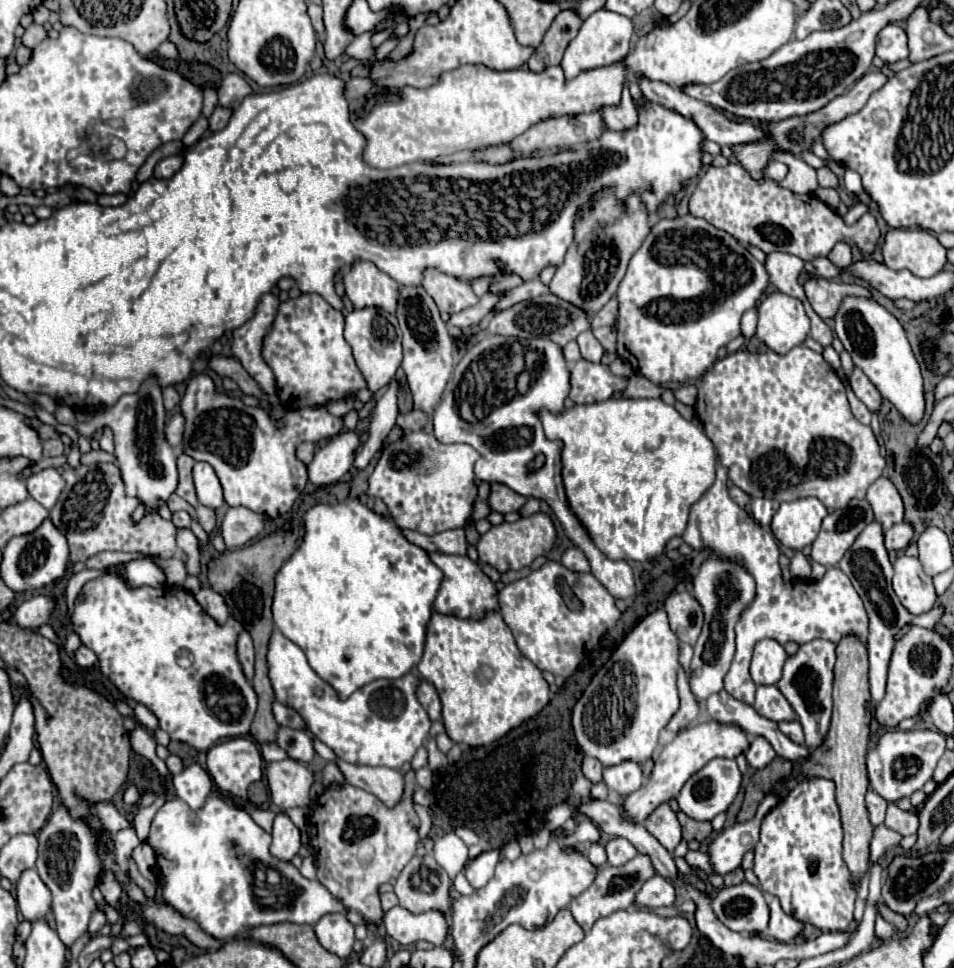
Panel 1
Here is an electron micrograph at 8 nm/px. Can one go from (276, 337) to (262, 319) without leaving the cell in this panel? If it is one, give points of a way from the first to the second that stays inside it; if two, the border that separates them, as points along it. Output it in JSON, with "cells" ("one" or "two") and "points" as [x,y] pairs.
{"cells":"two","points":[[277,394],[273,371],[264,361],[261,348],[264,335],[270,331],[281,303]]}

